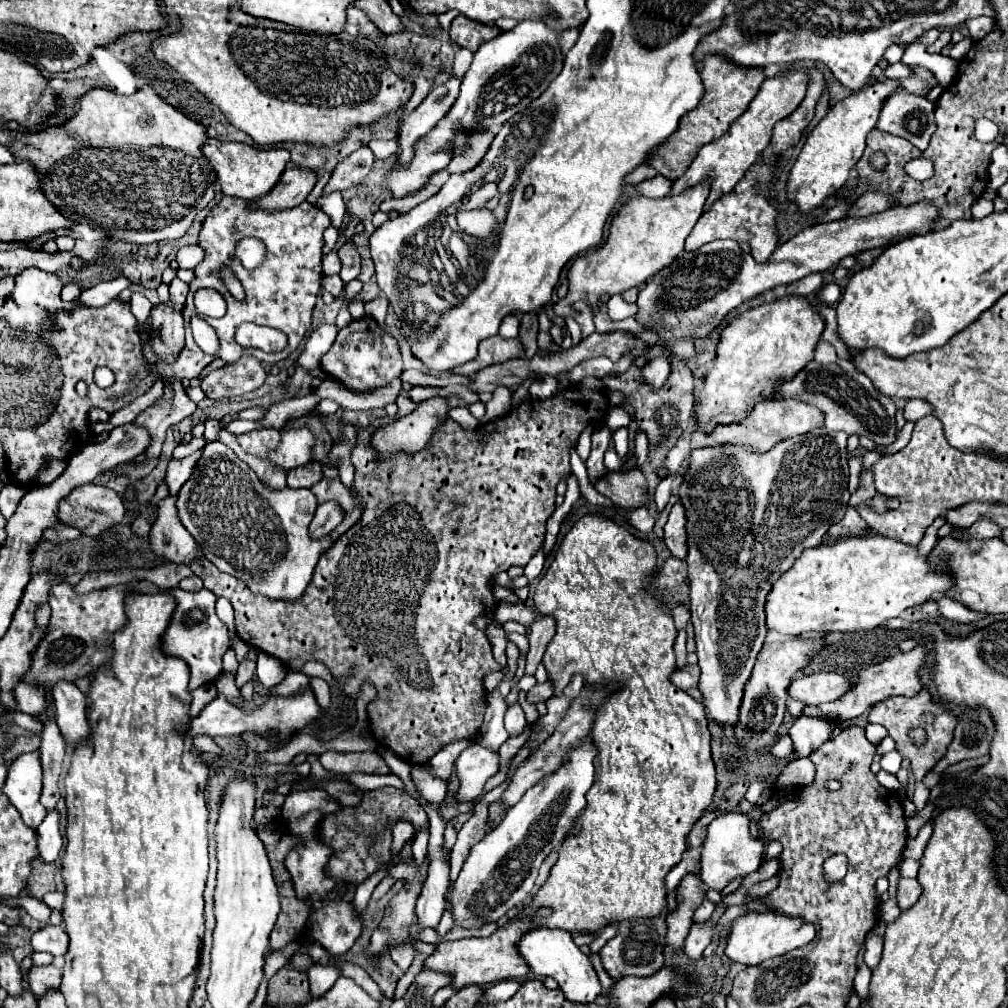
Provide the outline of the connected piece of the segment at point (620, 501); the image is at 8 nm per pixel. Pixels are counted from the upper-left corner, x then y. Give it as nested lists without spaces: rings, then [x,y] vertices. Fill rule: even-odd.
[[[629,469],[629,471],[607,471],[603,477],[595,481],[595,489],[611,499],[615,505],[625,507],[625,509],[635,509],[643,507],[647,503],[645,497],[645,477],[639,469]]]

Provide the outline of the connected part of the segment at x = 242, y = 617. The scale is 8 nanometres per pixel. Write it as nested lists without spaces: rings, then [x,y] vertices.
[[[595,377],[583,379],[579,385],[571,385],[559,393],[553,395],[555,399],[527,399],[523,401],[517,409],[509,411],[507,415],[499,417],[497,421],[489,421],[485,425],[479,425],[473,431],[465,431],[461,429],[453,419],[447,419],[443,423],[443,427],[435,433],[433,441],[419,453],[415,455],[395,455],[393,459],[383,461],[379,467],[375,465],[375,455],[373,449],[369,447],[369,439],[373,435],[373,429],[359,429],[357,435],[357,445],[353,447],[351,453],[351,461],[355,465],[355,485],[353,491],[349,491],[339,479],[325,479],[325,476],[317,485],[311,487],[311,491],[315,493],[318,503],[326,501],[337,501],[341,503],[341,507],[345,511],[351,511],[355,507],[361,507],[361,517],[359,521],[345,531],[329,551],[325,551],[319,559],[319,563],[315,565],[315,573],[311,583],[307,585],[307,591],[303,593],[301,599],[297,601],[269,601],[263,599],[261,595],[253,595],[249,591],[249,587],[239,581],[237,577],[231,577],[227,573],[221,573],[215,565],[211,565],[211,561],[207,561],[205,557],[199,557],[197,561],[191,563],[191,569],[197,577],[201,577],[203,585],[213,591],[217,597],[227,597],[229,603],[235,609],[235,627],[237,627],[237,635],[257,647],[259,651],[279,659],[281,663],[287,665],[289,671],[301,671],[301,667],[307,661],[319,661],[323,663],[331,675],[341,683],[343,691],[357,699],[359,691],[363,687],[363,683],[373,683],[375,685],[375,699],[367,705],[367,717],[369,717],[369,731],[373,735],[373,739],[381,745],[385,745],[387,749],[391,749],[397,757],[401,757],[403,761],[411,763],[411,765],[423,765],[427,763],[439,749],[443,749],[447,743],[457,741],[457,739],[475,739],[475,735],[479,733],[479,727],[483,723],[483,713],[487,707],[485,701],[485,689],[483,689],[483,677],[491,671],[499,671],[499,663],[493,659],[491,653],[491,643],[487,637],[487,629],[479,629],[475,627],[475,619],[479,615],[487,615],[487,613],[495,613],[497,609],[497,599],[493,595],[493,587],[491,587],[491,577],[495,577],[501,571],[507,571],[513,565],[525,565],[525,561],[529,561],[533,557],[533,553],[541,547],[543,535],[545,535],[545,521],[549,519],[549,515],[555,511],[555,487],[561,479],[561,475],[571,473],[569,467],[569,447],[577,445],[577,437],[579,433],[587,427],[599,427],[605,421],[605,407],[607,407],[607,395],[601,391],[601,383]]]

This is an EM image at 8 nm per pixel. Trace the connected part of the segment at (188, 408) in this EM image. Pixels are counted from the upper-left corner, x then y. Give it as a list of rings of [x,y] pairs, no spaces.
[[[179,381],[175,383],[165,383],[165,395],[163,399],[159,399],[153,407],[145,409],[143,413],[139,413],[135,417],[135,423],[139,423],[141,427],[145,427],[151,435],[151,447],[145,453],[145,459],[157,459],[165,441],[165,431],[183,421],[185,417],[193,415],[197,409],[197,405],[187,397],[185,389],[181,387]]]

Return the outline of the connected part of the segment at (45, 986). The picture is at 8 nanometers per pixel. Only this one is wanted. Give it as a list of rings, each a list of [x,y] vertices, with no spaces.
[[[33,965],[27,971],[27,983],[29,983],[29,991],[39,997],[45,991],[49,991],[51,987],[59,987],[61,971],[55,969],[53,965],[45,965],[45,967],[35,967]]]

